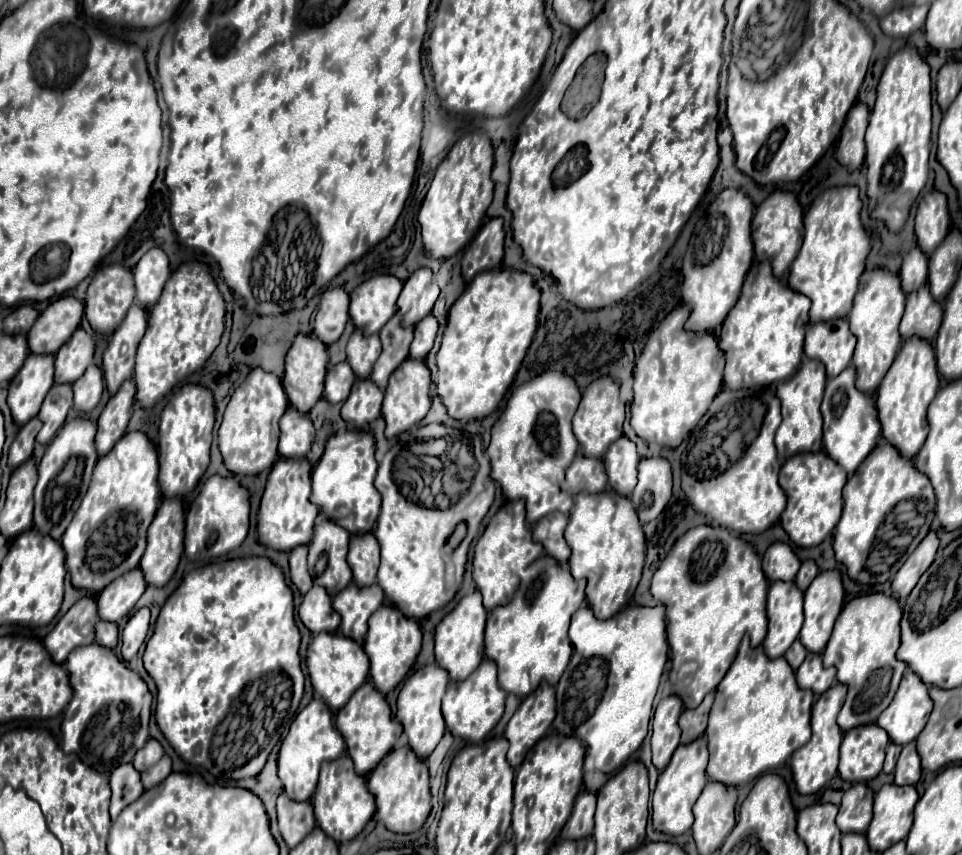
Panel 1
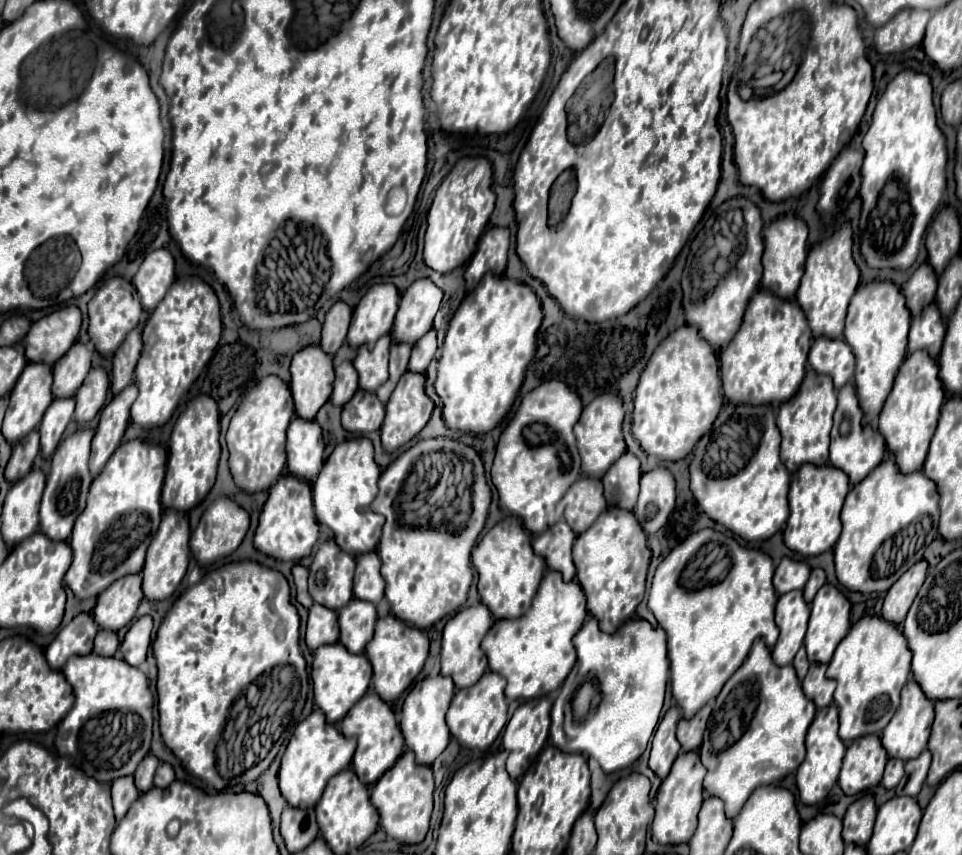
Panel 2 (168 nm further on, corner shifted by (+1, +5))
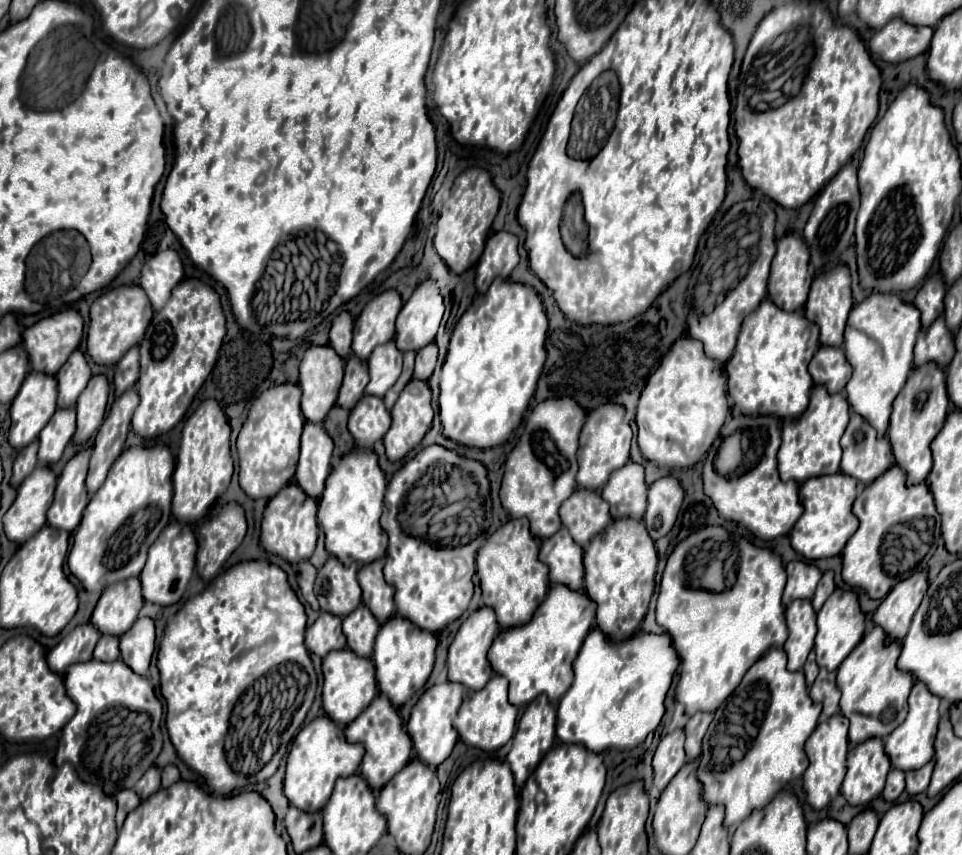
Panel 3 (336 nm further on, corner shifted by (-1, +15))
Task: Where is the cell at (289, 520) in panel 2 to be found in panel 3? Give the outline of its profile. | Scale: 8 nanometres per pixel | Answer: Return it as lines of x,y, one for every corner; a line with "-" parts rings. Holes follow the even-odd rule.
296,483
284,487
276,497
270,499
264,521
262,521
262,533
260,533
260,545
264,551
280,555
282,559
290,563
300,563
312,557
318,541
318,521
316,521
316,499
310,499
300,487
294,487

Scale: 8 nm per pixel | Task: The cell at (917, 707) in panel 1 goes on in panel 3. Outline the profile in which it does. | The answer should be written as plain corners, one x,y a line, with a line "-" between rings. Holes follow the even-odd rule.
916,681
908,697
908,715
904,723
884,739
886,755
892,763
892,769
900,769
904,773
914,771
924,767
934,757
934,739
938,731
938,721
940,721
940,697
928,693
928,687

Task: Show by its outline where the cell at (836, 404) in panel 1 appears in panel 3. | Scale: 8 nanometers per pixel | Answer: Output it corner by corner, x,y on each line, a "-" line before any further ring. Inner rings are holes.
852,415
842,437
842,473
854,477
860,485
870,485
894,465
888,439
878,439
876,429
866,425
860,415

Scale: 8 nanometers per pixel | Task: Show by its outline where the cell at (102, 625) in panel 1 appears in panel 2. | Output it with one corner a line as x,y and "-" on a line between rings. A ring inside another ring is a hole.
100,629
94,639
94,653
98,655
114,655
118,649
118,635
114,631

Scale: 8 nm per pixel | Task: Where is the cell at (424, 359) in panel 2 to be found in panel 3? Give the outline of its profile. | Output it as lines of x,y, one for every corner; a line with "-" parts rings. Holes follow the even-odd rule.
436,343
426,345
422,351
416,355
416,367
414,367
414,379
428,381
434,367
436,367
436,357
438,357
438,347

